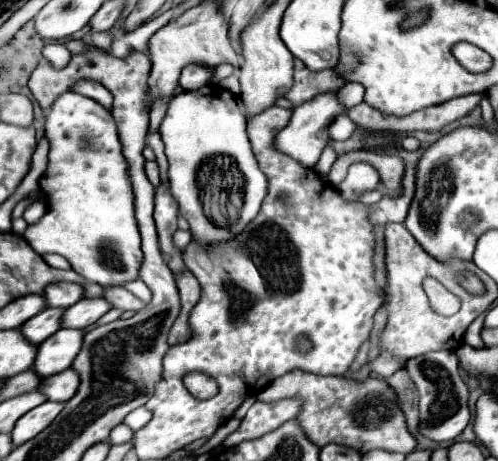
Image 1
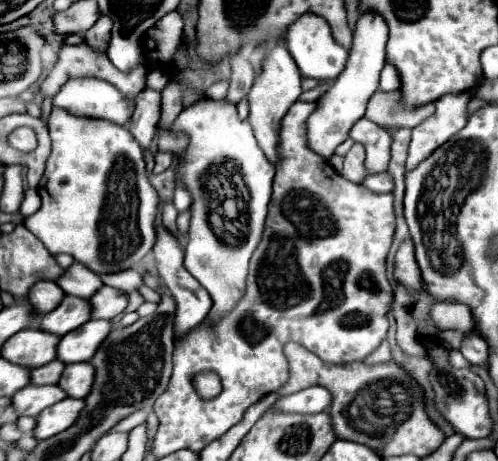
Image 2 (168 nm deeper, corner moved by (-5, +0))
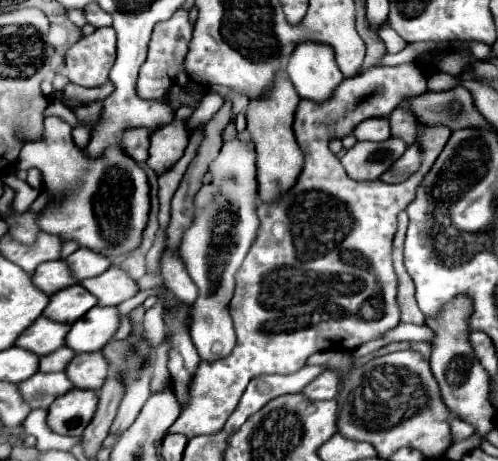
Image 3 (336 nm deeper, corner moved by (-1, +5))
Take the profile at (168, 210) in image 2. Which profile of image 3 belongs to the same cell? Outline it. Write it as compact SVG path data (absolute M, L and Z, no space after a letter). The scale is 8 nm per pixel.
M168 252L162 260L162 276L166 278L166 288L172 292L172 296L176 296L186 306L194 304L198 298L198 288L188 276L184 264L180 264L172 252Z

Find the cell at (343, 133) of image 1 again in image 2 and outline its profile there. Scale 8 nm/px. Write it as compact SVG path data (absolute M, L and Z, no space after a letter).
M362 117L352 125L350 137L366 147L364 161L366 173L376 175L376 173L384 173L388 169L390 143L392 143L392 137L388 131L384 131L380 125Z

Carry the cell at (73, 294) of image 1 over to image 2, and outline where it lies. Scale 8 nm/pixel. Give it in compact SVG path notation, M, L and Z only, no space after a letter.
M74 263L70 269L66 269L66 273L56 283L66 295L80 299L90 299L102 287L102 279L80 263Z

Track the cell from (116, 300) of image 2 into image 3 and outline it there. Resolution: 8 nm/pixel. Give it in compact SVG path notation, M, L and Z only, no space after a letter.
M112 266L98 278L86 278L80 284L98 298L100 306L116 306L138 294L136 282L116 266Z

